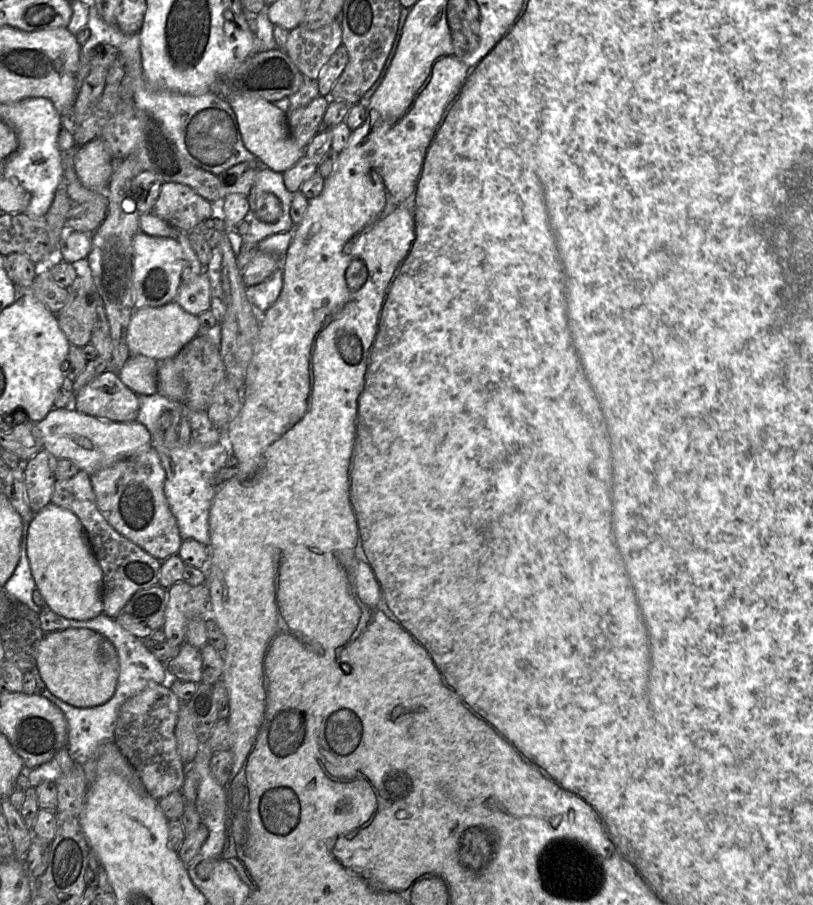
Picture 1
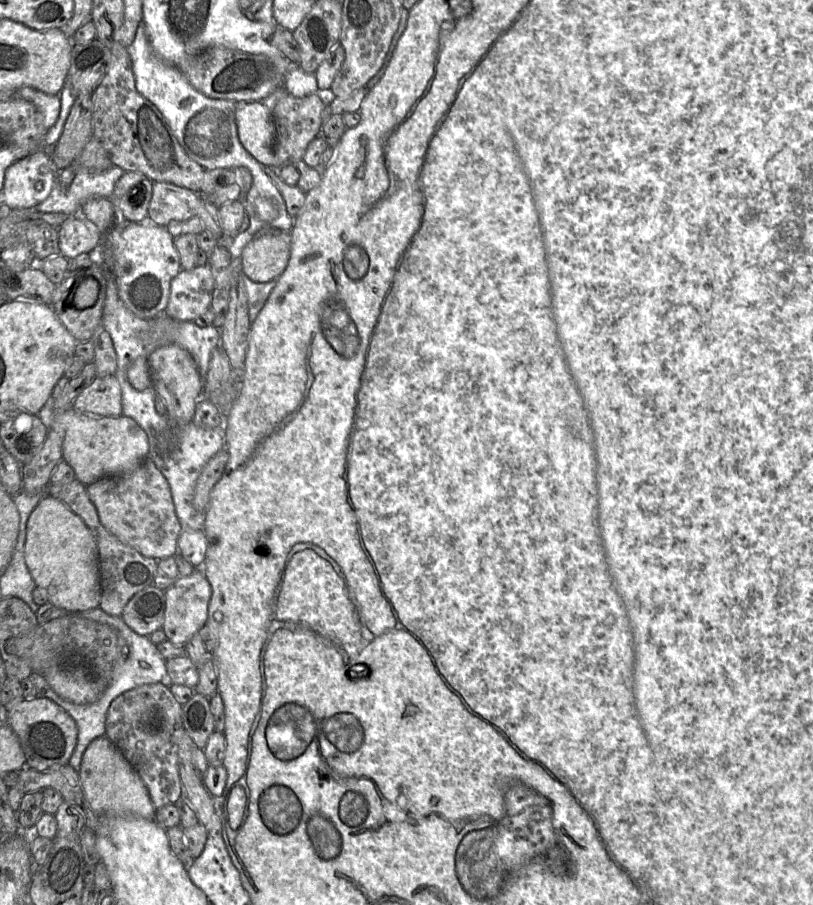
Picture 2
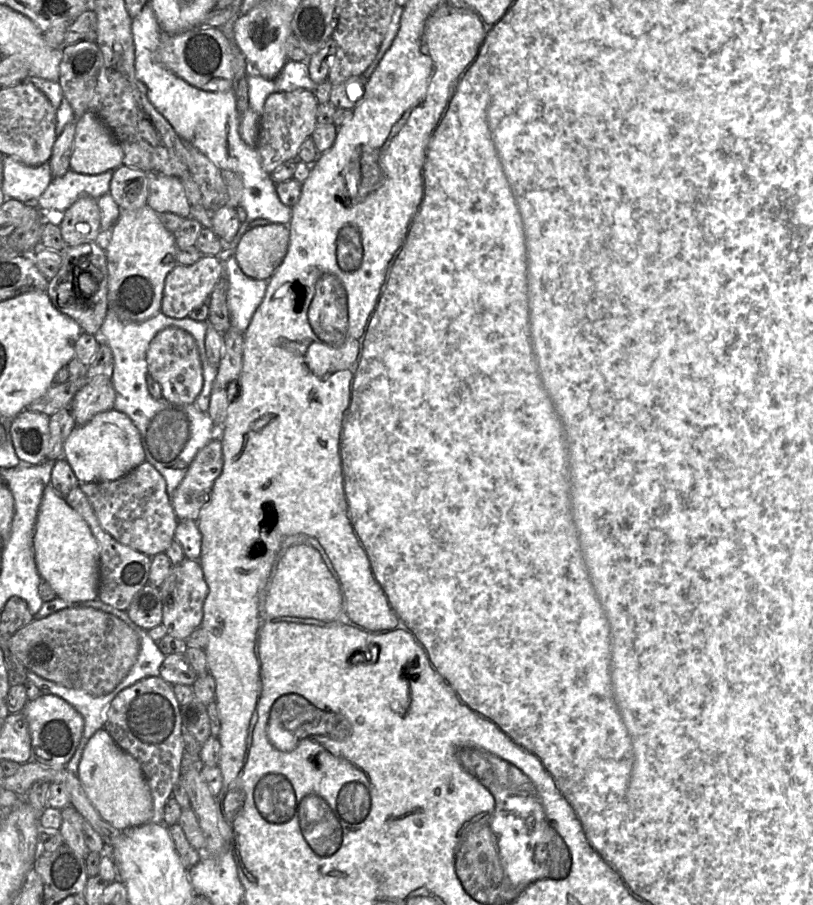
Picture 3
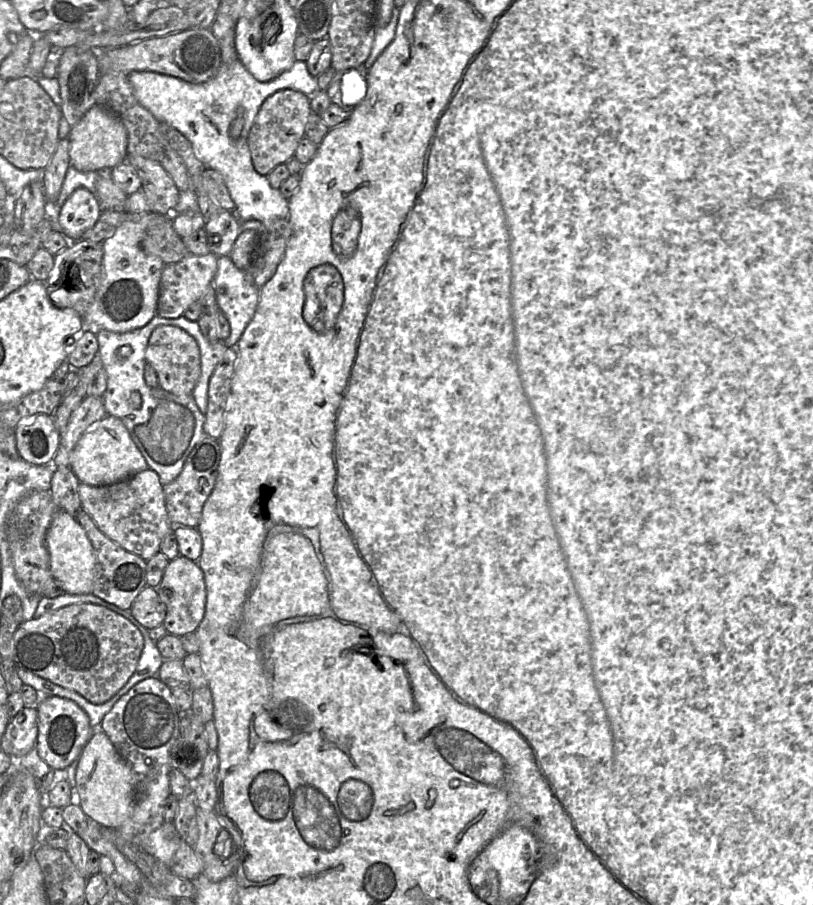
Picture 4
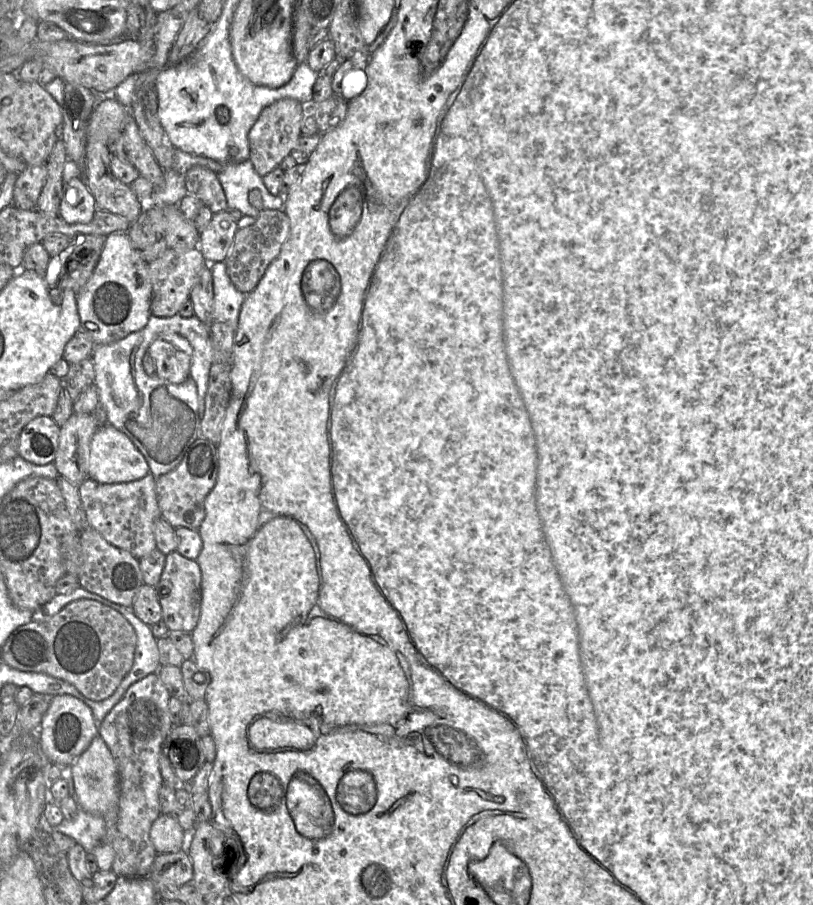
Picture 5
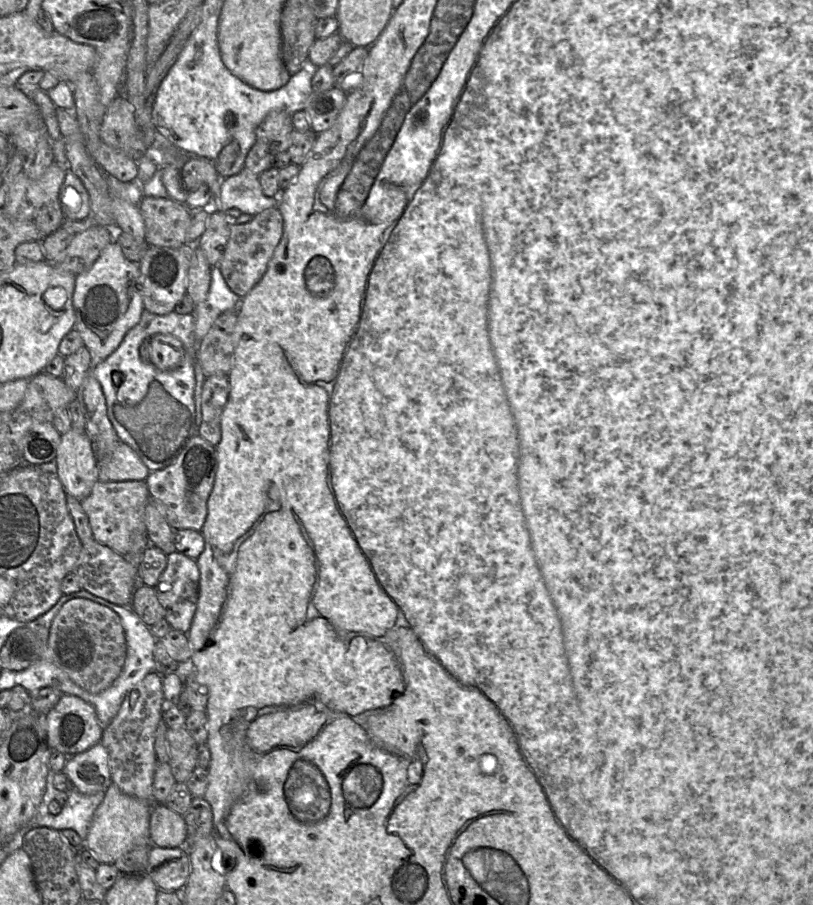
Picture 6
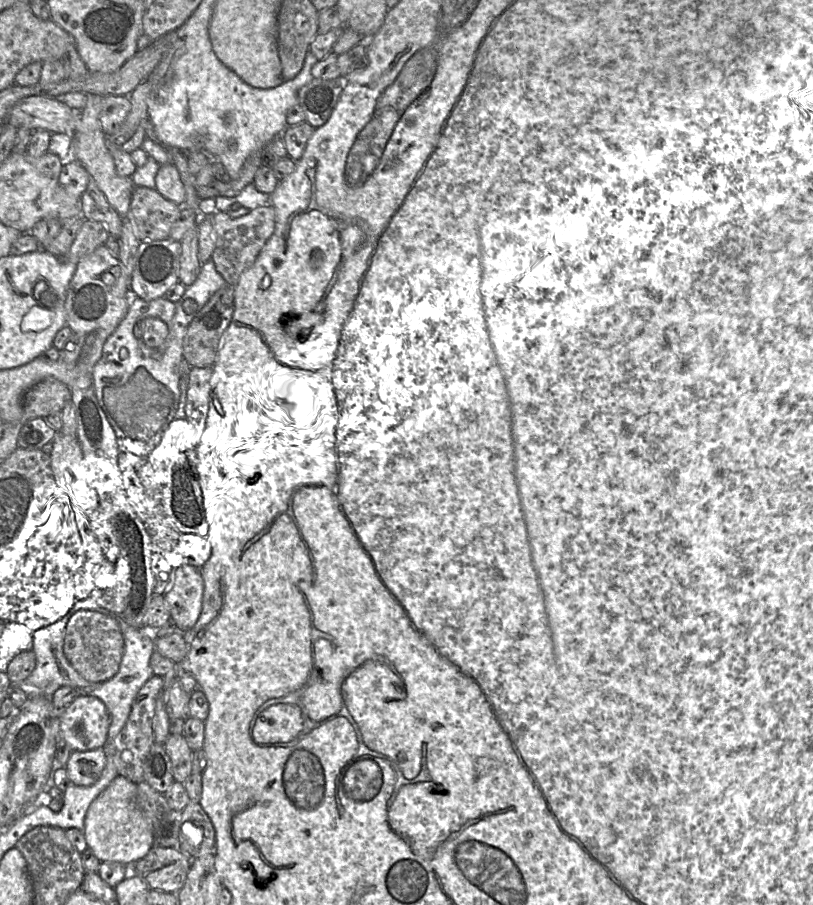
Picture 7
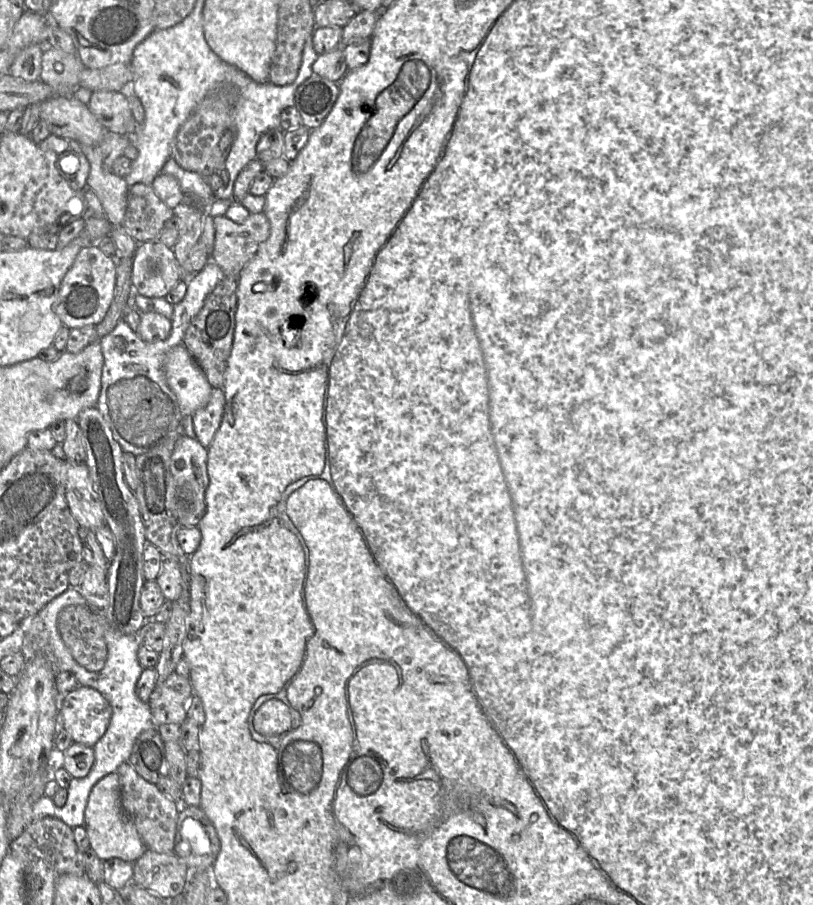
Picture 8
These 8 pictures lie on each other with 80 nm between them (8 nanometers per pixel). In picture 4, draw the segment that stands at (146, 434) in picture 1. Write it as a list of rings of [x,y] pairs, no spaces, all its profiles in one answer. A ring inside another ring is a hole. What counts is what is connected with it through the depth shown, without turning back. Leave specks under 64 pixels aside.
[[[106,415],[94,422],[83,433],[70,454],[69,463],[81,483],[93,486],[111,485],[148,468],[123,422],[112,415]]]

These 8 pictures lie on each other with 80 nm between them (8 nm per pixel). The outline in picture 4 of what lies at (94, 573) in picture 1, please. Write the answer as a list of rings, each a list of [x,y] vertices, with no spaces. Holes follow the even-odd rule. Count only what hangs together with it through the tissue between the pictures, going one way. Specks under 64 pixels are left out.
[[[58,509],[47,530],[45,541],[52,577],[62,584],[65,593],[75,595],[92,593],[96,554],[78,520],[66,511]]]

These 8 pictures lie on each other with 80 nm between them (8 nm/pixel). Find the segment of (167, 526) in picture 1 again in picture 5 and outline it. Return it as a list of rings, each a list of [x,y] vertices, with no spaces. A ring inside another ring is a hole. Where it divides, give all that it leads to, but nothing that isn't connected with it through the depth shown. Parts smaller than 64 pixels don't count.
[[[151,472],[141,479],[124,483],[101,484],[87,478],[78,490],[90,526],[107,542],[128,551],[137,559],[156,549],[154,524],[161,513],[156,494],[156,477]]]

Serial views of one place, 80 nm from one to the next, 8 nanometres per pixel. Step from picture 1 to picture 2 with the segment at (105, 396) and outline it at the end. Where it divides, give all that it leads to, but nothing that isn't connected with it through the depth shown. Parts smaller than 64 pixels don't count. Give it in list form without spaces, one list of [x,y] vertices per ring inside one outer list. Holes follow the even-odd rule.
[[[96,376],[92,383],[76,397],[72,407],[101,416],[123,415],[122,393],[116,376]]]

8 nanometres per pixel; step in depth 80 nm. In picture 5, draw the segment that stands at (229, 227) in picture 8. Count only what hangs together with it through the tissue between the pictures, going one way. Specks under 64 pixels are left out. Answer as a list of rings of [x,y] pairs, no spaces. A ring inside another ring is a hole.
[[[263,210],[254,224],[237,229],[224,263],[232,284],[239,292],[247,295],[257,287],[270,263],[279,255],[289,230],[289,218],[284,210]]]

